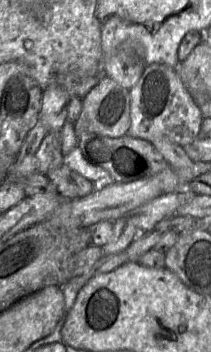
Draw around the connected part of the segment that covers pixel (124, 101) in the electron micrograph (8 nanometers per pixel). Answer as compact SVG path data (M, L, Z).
M106 75L82 98L82 110L73 123L79 136L90 131L122 137L131 125L130 91Z

